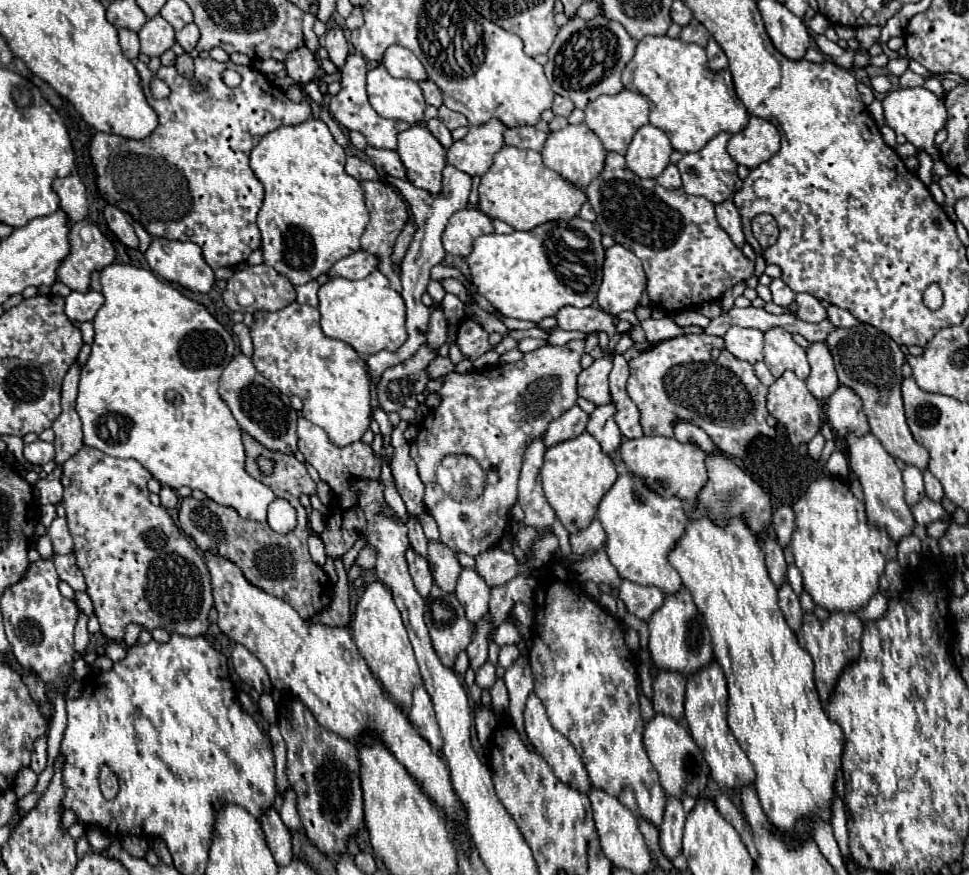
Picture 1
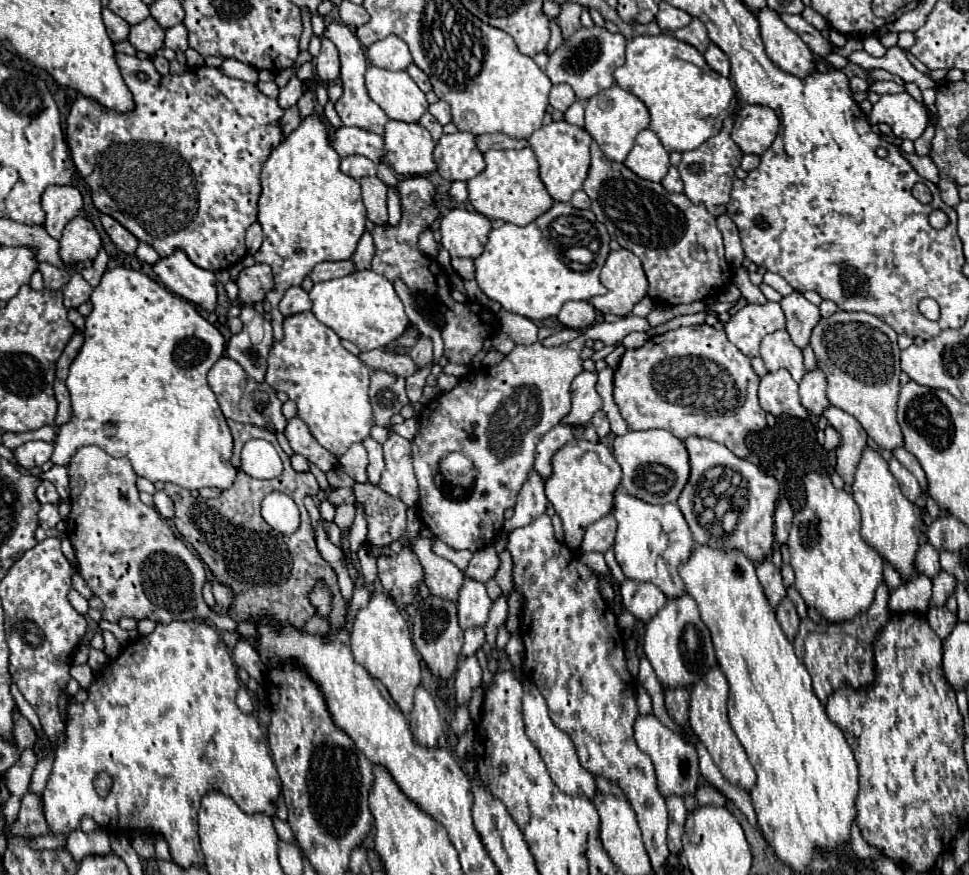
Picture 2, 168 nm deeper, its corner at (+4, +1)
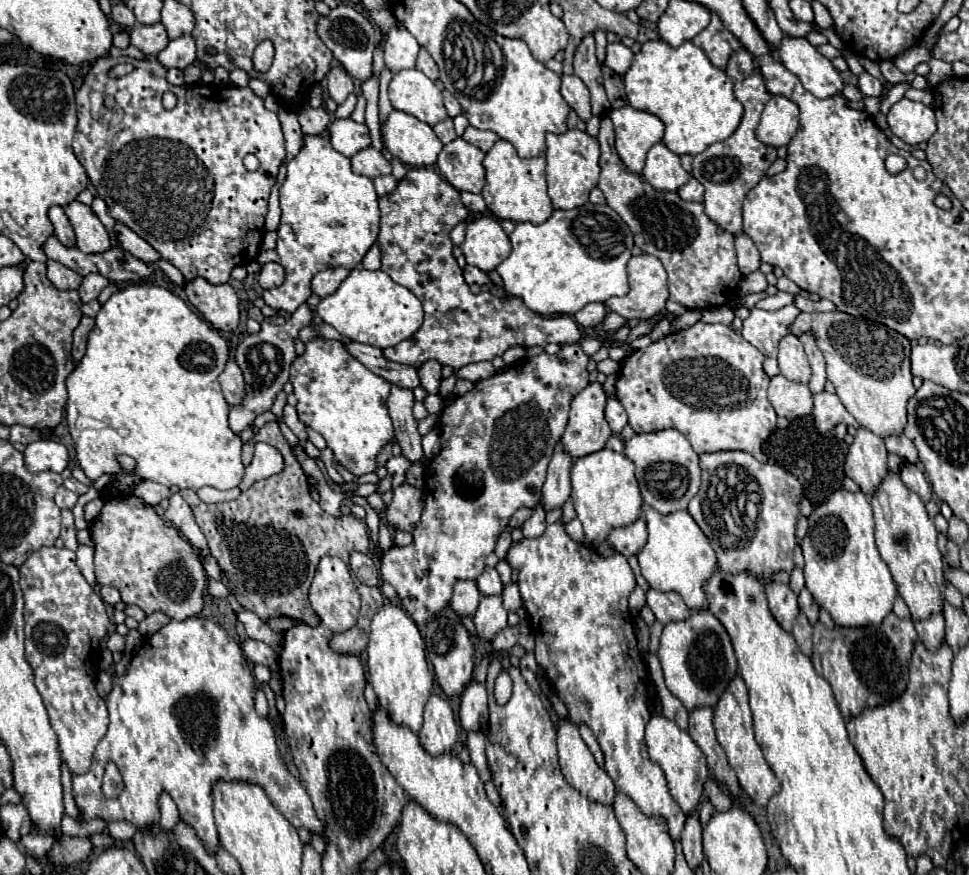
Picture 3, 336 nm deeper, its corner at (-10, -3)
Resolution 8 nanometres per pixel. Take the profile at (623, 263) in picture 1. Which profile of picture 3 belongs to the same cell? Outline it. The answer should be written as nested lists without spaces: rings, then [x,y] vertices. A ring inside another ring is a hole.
[[[650,254],[632,256],[628,262],[628,282],[630,282],[630,292],[626,296],[620,296],[620,298],[614,296],[604,302],[610,312],[616,312],[626,320],[630,318],[648,320],[654,314],[664,312],[664,304],[668,300],[668,282],[666,282],[666,270],[656,256],[650,256]]]

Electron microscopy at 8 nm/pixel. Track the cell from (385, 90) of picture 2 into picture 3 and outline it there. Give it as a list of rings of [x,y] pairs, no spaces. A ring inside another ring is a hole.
[[[400,70],[388,88],[390,102],[396,110],[408,112],[418,120],[434,126],[448,118],[442,104],[442,92],[420,70]]]

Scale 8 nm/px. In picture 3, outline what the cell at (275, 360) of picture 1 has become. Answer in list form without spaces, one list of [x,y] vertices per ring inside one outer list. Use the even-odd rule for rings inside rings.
[[[322,338],[308,342],[306,352],[294,360],[290,368],[290,382],[294,384],[294,394],[298,398],[296,410],[300,420],[324,436],[326,446],[334,452],[334,460],[356,478],[366,472],[376,472],[376,456],[394,438],[394,426],[386,410],[386,400],[392,384],[372,374],[366,366],[360,366],[360,362],[346,352],[342,342]]]

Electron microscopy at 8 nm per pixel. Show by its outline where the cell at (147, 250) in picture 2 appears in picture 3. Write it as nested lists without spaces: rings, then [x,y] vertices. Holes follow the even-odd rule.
[[[160,260],[160,262],[158,262],[158,266],[160,266],[160,270],[164,270],[164,274],[166,274],[174,284],[178,284],[178,286],[184,286],[184,284],[186,284],[186,280],[184,280],[182,272],[180,272],[176,266],[172,266],[170,262]]]

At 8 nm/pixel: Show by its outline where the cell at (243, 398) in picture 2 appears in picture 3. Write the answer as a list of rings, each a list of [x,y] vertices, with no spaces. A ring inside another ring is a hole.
[[[230,360],[226,364],[222,374],[218,376],[218,382],[220,382],[220,388],[222,388],[228,404],[240,404],[242,402],[242,398],[244,398],[244,378],[242,378],[242,372],[236,366],[234,360]]]

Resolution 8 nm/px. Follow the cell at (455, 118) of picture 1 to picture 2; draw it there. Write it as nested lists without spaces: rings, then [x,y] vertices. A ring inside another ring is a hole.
[[[438,100],[436,104],[432,104],[430,108],[428,108],[428,112],[444,126],[444,124],[450,124],[452,122],[452,114],[450,114],[450,104],[448,102],[442,102],[442,100]]]

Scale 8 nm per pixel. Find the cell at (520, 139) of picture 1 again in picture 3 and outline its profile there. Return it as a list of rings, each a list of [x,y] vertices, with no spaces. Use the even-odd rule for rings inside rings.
[[[468,126],[462,134],[462,138],[474,146],[478,146],[482,152],[488,152],[492,148],[492,144],[498,140],[498,136],[490,130],[478,130],[474,126]]]

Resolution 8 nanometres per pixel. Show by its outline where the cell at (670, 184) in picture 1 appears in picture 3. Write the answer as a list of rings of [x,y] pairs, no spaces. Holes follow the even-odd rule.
[[[690,178],[688,184],[684,184],[680,190],[678,190],[680,198],[686,200],[686,202],[702,202],[704,200],[704,186],[696,180],[696,178]]]

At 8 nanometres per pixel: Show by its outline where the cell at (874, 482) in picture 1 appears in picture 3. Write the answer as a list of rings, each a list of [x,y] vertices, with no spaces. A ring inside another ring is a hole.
[[[888,472],[884,482],[872,496],[874,520],[876,520],[876,544],[882,560],[888,564],[890,574],[898,586],[898,594],[906,602],[912,620],[924,620],[942,612],[944,590],[944,564],[936,546],[936,526],[930,520],[924,502],[912,490],[908,490],[900,476]]]

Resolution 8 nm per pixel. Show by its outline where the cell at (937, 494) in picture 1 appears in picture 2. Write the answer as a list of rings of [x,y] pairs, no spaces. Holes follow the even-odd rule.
[[[896,448],[892,454],[894,454],[894,456],[900,460],[900,464],[902,464],[902,466],[906,466],[906,468],[908,468],[908,470],[910,470],[910,472],[912,472],[916,478],[918,478],[920,486],[922,486],[922,488],[924,488],[924,492],[926,492],[926,490],[928,490],[926,472],[924,472],[924,470],[922,470],[922,466],[918,464],[918,460],[916,460],[916,458],[914,458],[914,456],[912,456],[912,454],[906,450],[906,448]]]

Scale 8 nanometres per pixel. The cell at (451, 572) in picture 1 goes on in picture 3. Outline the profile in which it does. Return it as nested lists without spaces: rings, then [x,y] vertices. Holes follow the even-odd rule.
[[[472,580],[456,582],[450,606],[458,616],[472,616],[476,612],[478,602],[480,602],[480,590]]]

